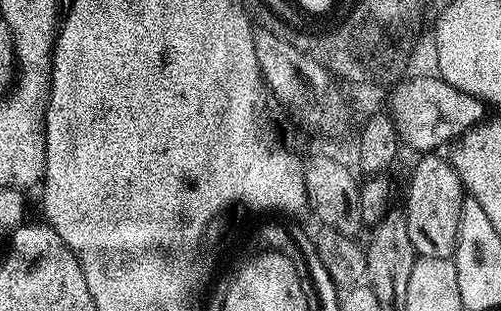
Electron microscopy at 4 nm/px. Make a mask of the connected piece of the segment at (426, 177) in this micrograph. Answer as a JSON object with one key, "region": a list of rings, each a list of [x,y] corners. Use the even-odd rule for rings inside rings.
{"region":[[[429,152],[413,166],[413,175],[409,178],[409,191],[405,194],[403,209],[407,220],[407,236],[411,236],[411,244],[418,255],[423,258],[452,258],[457,253],[457,233],[461,209],[467,197],[467,191],[461,185],[461,178],[453,169],[448,157],[440,158],[440,153]]]}

